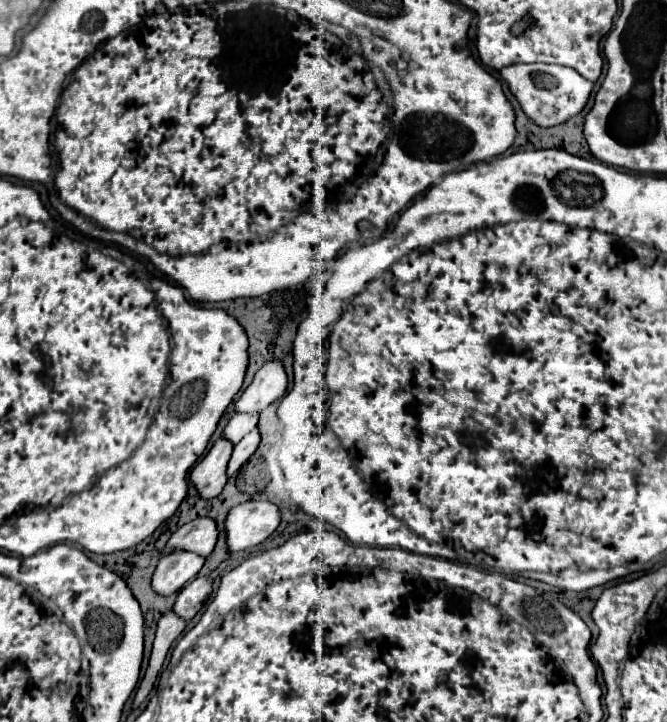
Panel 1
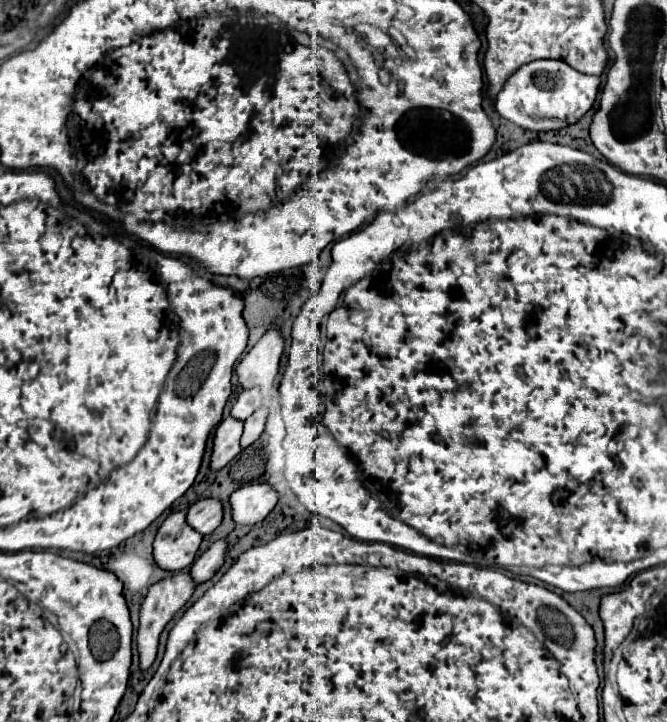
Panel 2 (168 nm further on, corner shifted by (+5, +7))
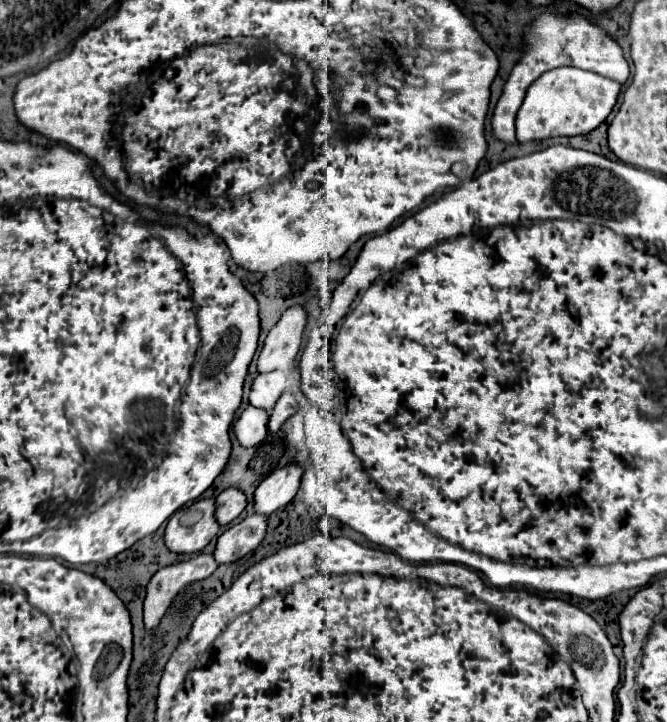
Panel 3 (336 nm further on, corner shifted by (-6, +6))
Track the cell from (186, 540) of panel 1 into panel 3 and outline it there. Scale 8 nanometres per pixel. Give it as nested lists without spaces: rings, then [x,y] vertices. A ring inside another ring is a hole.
[[[227,488],[215,498],[215,520],[219,526],[231,524],[247,506],[245,494],[237,488]]]

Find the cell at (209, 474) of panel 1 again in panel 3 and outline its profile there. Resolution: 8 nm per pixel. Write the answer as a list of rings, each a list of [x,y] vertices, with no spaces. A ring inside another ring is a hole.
[[[247,406],[233,424],[233,432],[243,448],[253,448],[267,436],[267,412]]]

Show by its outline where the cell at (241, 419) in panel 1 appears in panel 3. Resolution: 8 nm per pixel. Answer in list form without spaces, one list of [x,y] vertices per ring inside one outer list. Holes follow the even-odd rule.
[[[283,372],[259,374],[255,378],[255,382],[253,382],[253,386],[251,386],[249,404],[269,412],[275,406],[275,402],[279,400],[283,390],[285,390],[285,376],[283,376]]]

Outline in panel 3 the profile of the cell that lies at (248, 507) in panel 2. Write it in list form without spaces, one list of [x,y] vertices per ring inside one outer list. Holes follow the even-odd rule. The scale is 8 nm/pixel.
[[[287,464],[285,468],[271,472],[255,490],[253,496],[255,512],[269,516],[271,512],[289,504],[299,490],[299,482],[301,482],[301,468],[297,464]]]

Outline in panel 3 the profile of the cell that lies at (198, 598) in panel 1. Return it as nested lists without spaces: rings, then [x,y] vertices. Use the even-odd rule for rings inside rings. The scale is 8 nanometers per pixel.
[[[247,516],[245,520],[241,520],[235,526],[229,526],[219,538],[217,538],[217,546],[215,546],[215,560],[217,564],[231,564],[241,560],[245,554],[253,552],[263,536],[265,536],[265,528],[267,528],[267,516]]]

